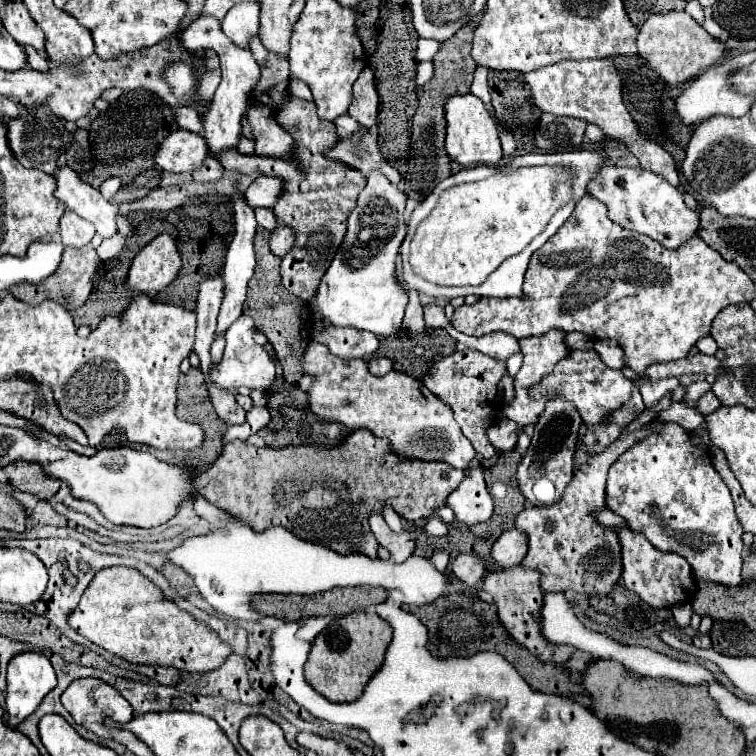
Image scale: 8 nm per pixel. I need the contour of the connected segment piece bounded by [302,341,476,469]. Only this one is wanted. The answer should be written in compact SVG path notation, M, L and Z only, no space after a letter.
M316 341L308 343L302 367L306 375L314 377L308 395L310 409L320 419L342 423L348 429L364 427L376 437L388 437L392 449L402 457L444 461L458 469L464 469L476 457L476 453L472 453L472 443L462 435L450 407L410 375L388 373L384 377L374 377L364 359L340 359Z

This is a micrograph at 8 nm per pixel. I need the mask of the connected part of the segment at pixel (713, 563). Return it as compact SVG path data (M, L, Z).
M666 423L662 433L652 433L644 441L628 449L608 471L606 483L606 507L620 515L626 525L646 535L646 539L660 551L680 553L698 579L716 581L722 585L742 583L742 525L734 513L730 491L718 471L712 467L706 447L696 447L690 441L690 433L676 423Z

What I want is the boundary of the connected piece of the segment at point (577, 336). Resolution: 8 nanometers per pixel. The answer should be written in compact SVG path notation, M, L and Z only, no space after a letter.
M568 333L566 339L568 339L570 349L592 349L592 345L594 345L594 339L590 339L582 333Z

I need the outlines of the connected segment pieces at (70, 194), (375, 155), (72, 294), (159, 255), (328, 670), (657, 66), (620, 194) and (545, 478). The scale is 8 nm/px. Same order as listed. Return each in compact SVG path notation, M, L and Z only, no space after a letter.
M62 167L56 181L58 181L56 199L60 199L70 211L80 215L82 219L88 219L96 227L98 235L112 237L118 231L116 229L118 207L106 201L98 189L84 183L70 167Z
M364 129L364 133L358 133L356 137L340 137L336 145L324 155L328 155L332 161L340 161L350 169L360 171L364 177L368 177L372 169L380 169L392 184L400 183L398 171L384 159L378 149L378 135L370 129Z
M84 245L80 249L64 249L64 257L56 269L56 273L52 273L52 277L46 277L44 281L36 283L36 285L12 285L12 289L8 289L14 297L18 297L24 303L30 305L38 305L46 299L58 301L65 309L71 311L80 308L88 299L88 295L92 293L92 277L96 273L100 265L100 257L96 253L96 249L92 245Z
M166 233L158 235L134 257L126 277L126 285L138 295L158 293L176 279L180 265L182 261L176 249L176 239Z
M350 613L344 617L332 619L332 623L314 639L312 651L306 663L308 683L334 703L356 701L370 677L382 667L384 653L392 641L392 627L380 619L376 613Z
M686 11L650 15L640 27L638 55L652 63L652 69L666 81L668 87L682 87L704 69L718 65L718 61L724 57L724 43L710 37Z
M604 165L600 173L590 179L588 193L608 207L608 217L614 223L624 229L644 233L670 249L686 243L696 235L696 229L700 227L698 213L686 207L682 193L676 187L668 185L668 181L664 181L660 175L648 173L642 167Z
M552 399L546 403L544 413L540 413L534 425L534 435L528 453L518 465L520 491L530 503L552 505L560 501L566 485L574 475L574 451L576 451L580 425L582 425L580 413L576 413L576 407L572 403L560 399Z

